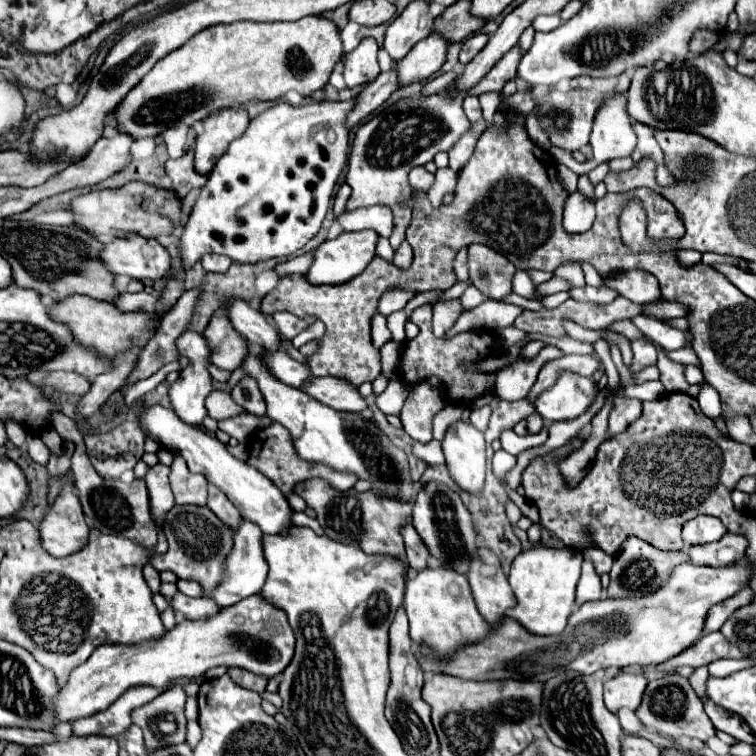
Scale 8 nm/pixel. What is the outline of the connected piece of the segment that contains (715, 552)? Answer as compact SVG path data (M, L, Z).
M726 532L726 536L720 538L718 542L704 544L704 546L688 546L686 552L692 564L718 568L718 566L732 566L732 562L738 562L744 556L746 546L748 542L744 536Z

